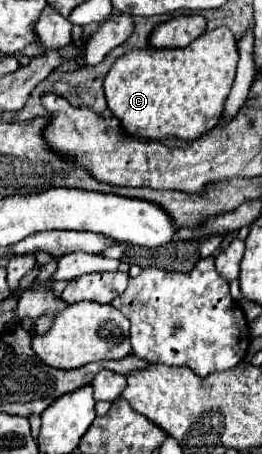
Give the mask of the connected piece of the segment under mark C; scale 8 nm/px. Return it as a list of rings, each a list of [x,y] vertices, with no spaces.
[[[226,28],[204,32],[186,48],[130,50],[126,52],[126,56],[120,56],[112,64],[104,80],[106,102],[112,114],[122,122],[122,128],[132,136],[158,138],[158,140],[174,136],[180,140],[194,140],[218,124],[224,110],[224,100],[228,98],[232,82],[236,78],[236,66],[238,66],[236,38]]]

